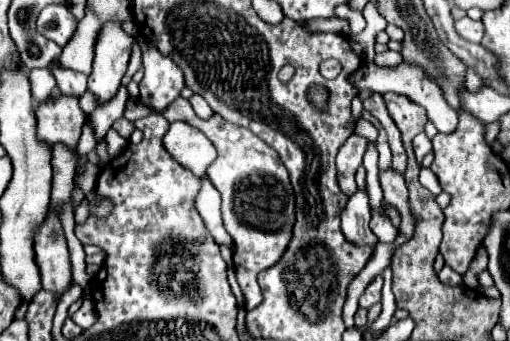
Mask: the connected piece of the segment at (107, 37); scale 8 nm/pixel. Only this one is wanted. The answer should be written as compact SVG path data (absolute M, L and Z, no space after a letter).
M105 22L105 26L101 26L93 72L89 76L89 90L97 94L99 104L113 98L121 86L121 78L131 56L131 44L133 36L125 34L121 22Z

